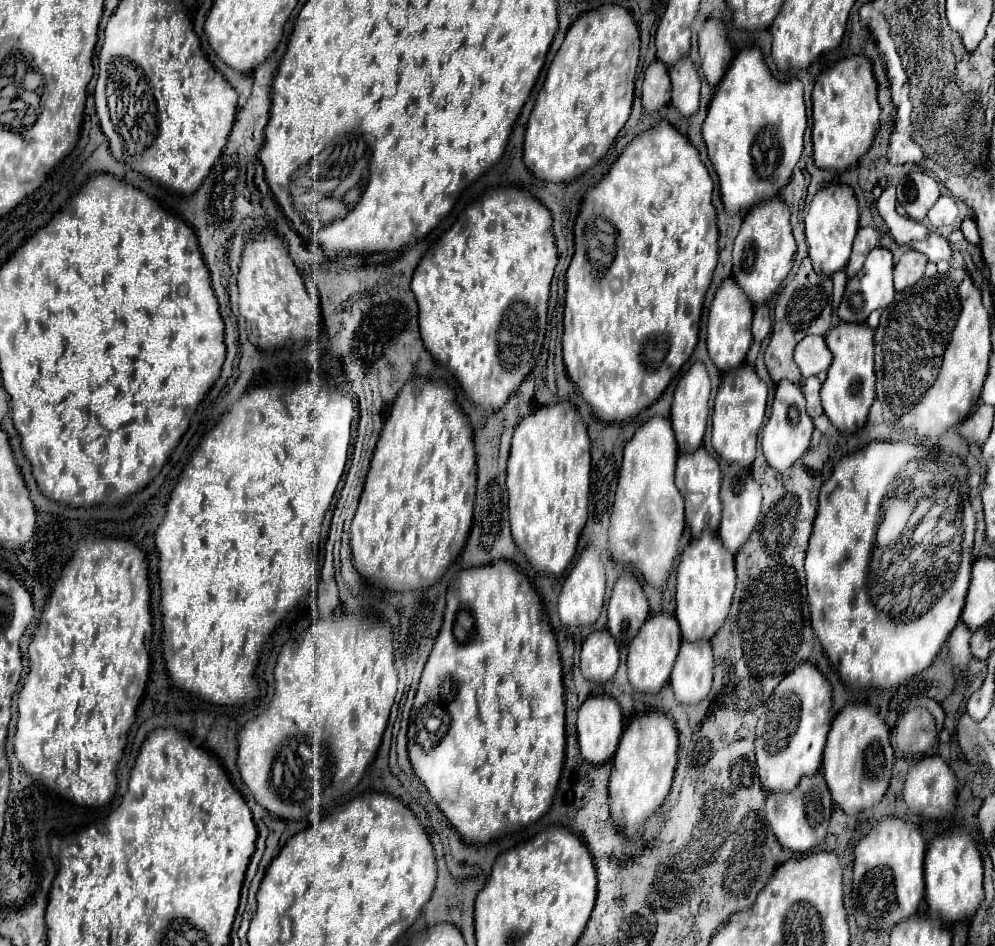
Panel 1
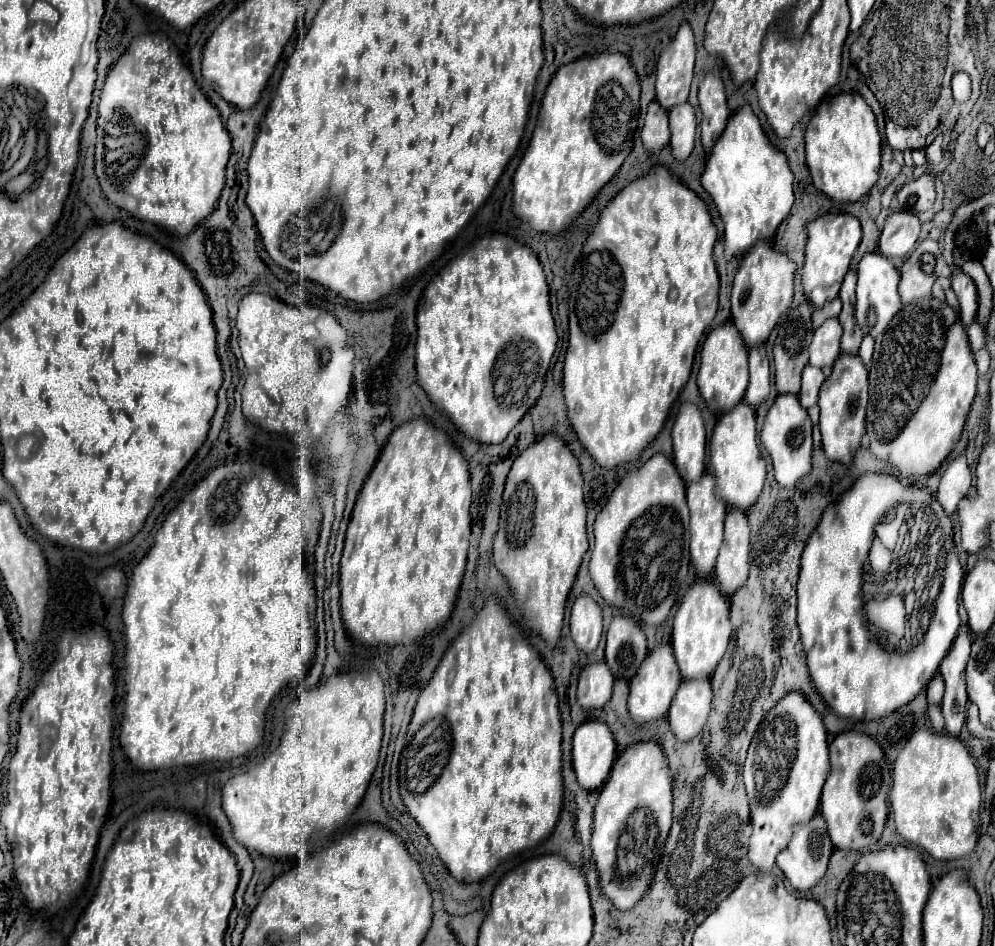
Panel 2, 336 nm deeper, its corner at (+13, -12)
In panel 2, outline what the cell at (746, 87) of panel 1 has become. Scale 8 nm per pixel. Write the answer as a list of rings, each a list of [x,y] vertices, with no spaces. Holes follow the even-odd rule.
[[[748,104],[730,116],[726,130],[706,158],[700,178],[702,188],[710,194],[724,220],[726,258],[744,254],[758,240],[770,240],[780,222],[788,216],[794,204],[794,176],[786,160],[786,154],[770,144],[758,116]]]

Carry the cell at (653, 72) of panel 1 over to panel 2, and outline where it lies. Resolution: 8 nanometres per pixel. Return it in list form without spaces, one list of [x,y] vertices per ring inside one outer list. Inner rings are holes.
[[[656,100],[650,102],[648,106],[648,114],[646,114],[640,138],[648,152],[660,152],[670,142],[668,112]]]

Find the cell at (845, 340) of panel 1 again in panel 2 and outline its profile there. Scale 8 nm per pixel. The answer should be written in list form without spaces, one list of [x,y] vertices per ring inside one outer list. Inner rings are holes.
[[[840,354],[834,362],[832,374],[824,380],[818,396],[820,406],[820,432],[822,446],[830,460],[838,460],[842,464],[850,464],[864,434],[864,418],[868,406],[868,372],[860,356]]]

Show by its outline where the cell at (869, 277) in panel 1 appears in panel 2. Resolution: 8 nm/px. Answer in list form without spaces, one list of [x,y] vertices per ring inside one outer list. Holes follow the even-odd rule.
[[[866,254],[858,264],[858,288],[856,288],[856,322],[864,334],[878,336],[886,330],[888,322],[900,308],[900,296],[896,292],[900,272],[882,254]]]

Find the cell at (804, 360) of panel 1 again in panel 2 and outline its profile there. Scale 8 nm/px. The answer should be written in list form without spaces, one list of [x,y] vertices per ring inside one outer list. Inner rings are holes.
[[[836,318],[826,320],[814,332],[814,338],[812,338],[810,348],[808,348],[808,354],[810,354],[808,364],[818,366],[818,368],[832,366],[840,354],[840,336],[842,336],[840,322]]]

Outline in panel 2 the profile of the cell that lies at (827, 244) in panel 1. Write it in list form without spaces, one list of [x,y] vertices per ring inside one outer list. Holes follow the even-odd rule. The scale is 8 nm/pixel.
[[[822,214],[814,222],[806,226],[808,242],[806,242],[806,260],[802,268],[802,288],[812,306],[822,306],[826,300],[834,300],[838,296],[844,274],[850,268],[852,256],[860,242],[860,222],[850,214]]]

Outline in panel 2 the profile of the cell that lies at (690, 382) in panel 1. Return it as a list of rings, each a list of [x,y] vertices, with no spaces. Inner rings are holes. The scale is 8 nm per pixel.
[[[682,402],[672,426],[672,444],[674,444],[674,464],[684,482],[698,480],[704,472],[704,454],[706,454],[706,432],[700,410]]]

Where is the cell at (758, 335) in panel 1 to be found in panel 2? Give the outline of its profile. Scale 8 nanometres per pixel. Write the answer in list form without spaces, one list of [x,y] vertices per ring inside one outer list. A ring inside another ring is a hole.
[[[762,344],[752,346],[748,350],[748,364],[750,364],[750,384],[744,400],[746,404],[756,408],[760,402],[768,398],[770,392],[770,362]]]

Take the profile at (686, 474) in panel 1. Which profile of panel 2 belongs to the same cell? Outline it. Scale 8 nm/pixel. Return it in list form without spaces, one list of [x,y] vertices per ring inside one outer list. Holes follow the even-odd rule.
[[[702,474],[700,480],[686,484],[686,500],[690,508],[690,560],[696,566],[698,576],[710,578],[716,556],[722,544],[722,528],[726,516],[726,504],[716,494],[716,480],[712,474]]]

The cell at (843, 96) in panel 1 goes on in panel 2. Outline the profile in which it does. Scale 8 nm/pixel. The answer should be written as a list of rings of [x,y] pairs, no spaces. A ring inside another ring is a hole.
[[[856,92],[822,100],[806,126],[806,164],[814,186],[836,202],[862,200],[880,174],[880,134],[872,108]]]

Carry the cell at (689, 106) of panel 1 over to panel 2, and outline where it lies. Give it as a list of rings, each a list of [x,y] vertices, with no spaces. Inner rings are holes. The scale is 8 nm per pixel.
[[[678,104],[668,110],[670,114],[670,146],[676,160],[686,160],[694,148],[696,136],[696,114],[694,108],[686,104]]]

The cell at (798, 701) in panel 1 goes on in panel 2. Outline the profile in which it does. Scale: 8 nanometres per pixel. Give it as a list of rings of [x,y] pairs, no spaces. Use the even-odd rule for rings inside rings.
[[[788,692],[760,722],[744,764],[744,786],[750,800],[750,822],[754,826],[748,846],[748,858],[762,874],[770,874],[776,854],[782,852],[782,848],[786,848],[790,840],[792,826],[804,824],[818,810],[820,790],[828,776],[828,770],[828,734],[820,714],[800,692]]]

